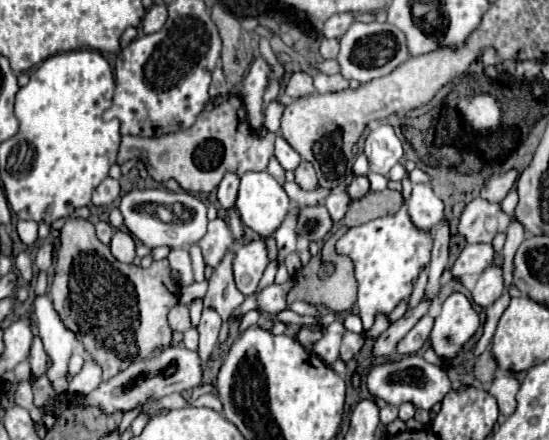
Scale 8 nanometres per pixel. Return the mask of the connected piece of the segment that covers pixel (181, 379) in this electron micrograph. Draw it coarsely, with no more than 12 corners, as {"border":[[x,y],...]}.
{"border":[[185,347],[157,351],[81,401],[105,413],[197,387],[205,367]]}

